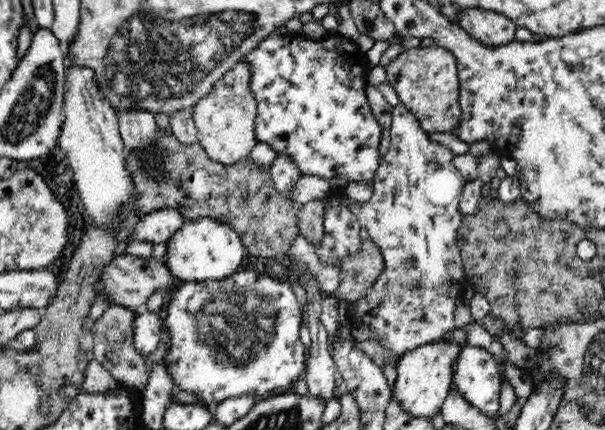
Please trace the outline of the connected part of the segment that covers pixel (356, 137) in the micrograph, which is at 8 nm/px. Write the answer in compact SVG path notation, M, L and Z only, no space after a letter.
M274 31L268 37L263 38L262 42L254 50L246 54L244 59L246 62L249 62L251 72L250 90L256 99L256 103L258 103L258 116L256 118L255 130L257 143L268 143L276 151L276 154L291 156L298 169L302 172L302 175L322 177L326 181L331 178L342 177L348 179L348 183L363 182L368 183L368 185L374 184L376 172L381 164L380 143L383 128L374 117L372 108L370 108L370 104L368 104L368 100L366 99L367 75L371 68L368 66L366 52L360 49L356 41L346 38L338 32L334 32L334 34L328 35L320 40L312 40L302 34L288 33L286 35L280 35L279 32Z

